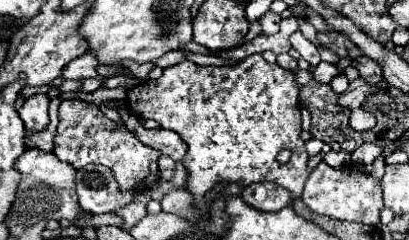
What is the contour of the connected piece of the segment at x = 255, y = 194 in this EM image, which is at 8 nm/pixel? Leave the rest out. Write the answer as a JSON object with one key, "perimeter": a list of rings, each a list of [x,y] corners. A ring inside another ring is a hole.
{"perimeter":[[[253,183],[243,189],[241,193],[243,201],[259,211],[279,211],[283,207],[289,207],[293,197],[287,189],[275,185],[275,183]]]}

